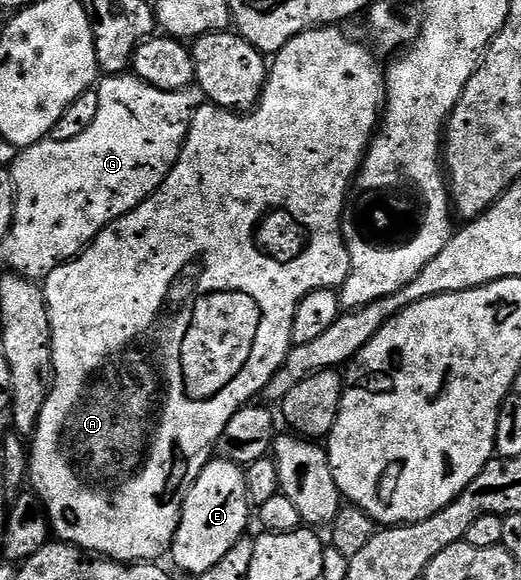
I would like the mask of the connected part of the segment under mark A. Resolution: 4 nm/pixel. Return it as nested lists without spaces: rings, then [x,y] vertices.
[[[336,25],[323,26],[312,30],[304,30],[299,36],[295,36],[290,42],[276,54],[269,66],[269,78],[265,81],[265,87],[261,93],[261,99],[257,101],[256,106],[248,112],[238,112],[236,110],[224,110],[222,106],[206,104],[198,108],[195,116],[191,120],[191,128],[187,132],[187,140],[181,149],[179,160],[175,168],[167,176],[167,180],[161,187],[154,192],[150,198],[143,200],[131,212],[127,212],[119,220],[109,223],[105,229],[92,244],[85,247],[78,257],[65,262],[59,268],[55,268],[50,274],[46,274],[43,279],[43,289],[47,308],[49,309],[49,323],[53,337],[51,345],[53,347],[53,386],[49,389],[47,404],[43,406],[43,412],[39,414],[39,424],[37,431],[31,435],[31,449],[29,450],[29,482],[31,483],[32,493],[37,494],[43,500],[45,511],[49,517],[49,525],[52,533],[60,541],[70,542],[72,546],[77,546],[81,550],[87,550],[91,554],[96,554],[102,558],[114,558],[117,562],[157,562],[161,557],[170,553],[173,545],[173,537],[177,531],[177,525],[181,519],[181,509],[183,500],[187,492],[195,484],[199,472],[214,457],[215,447],[219,436],[223,436],[223,428],[244,406],[250,405],[253,398],[262,393],[265,385],[273,379],[275,372],[280,366],[285,365],[285,357],[293,349],[293,321],[295,312],[303,300],[316,290],[337,290],[349,275],[349,249],[345,247],[345,239],[341,237],[342,214],[345,211],[347,199],[350,195],[351,187],[361,168],[361,161],[365,159],[365,154],[369,150],[369,145],[373,142],[373,136],[379,129],[379,123],[383,117],[385,109],[385,75],[383,66],[377,63],[377,58],[361,42],[356,42],[353,38],[348,38],[344,34],[344,29]]]

